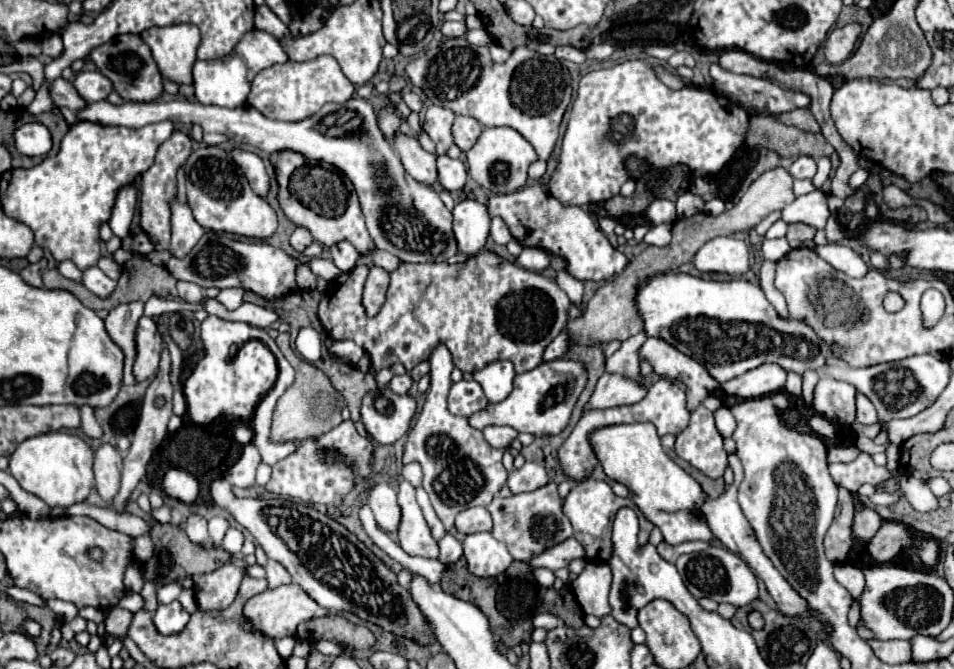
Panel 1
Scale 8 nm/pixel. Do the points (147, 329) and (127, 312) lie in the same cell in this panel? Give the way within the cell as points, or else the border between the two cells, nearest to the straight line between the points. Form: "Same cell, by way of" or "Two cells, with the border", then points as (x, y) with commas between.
Two cells, with the border (137, 382), (136, 376), (133, 372), (134, 363), (136, 362), (137, 357), (136, 329), (138, 326), (138, 321), (143, 316)

